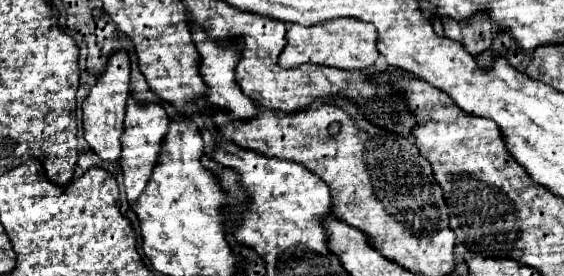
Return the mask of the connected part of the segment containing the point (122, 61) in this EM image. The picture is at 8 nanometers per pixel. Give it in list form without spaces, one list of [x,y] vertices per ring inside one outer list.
[[[116,50],[106,64],[106,70],[98,76],[98,82],[92,86],[90,94],[86,96],[82,110],[84,110],[84,138],[90,148],[104,160],[116,162],[120,158],[120,136],[122,136],[122,122],[126,112],[126,100],[130,96],[130,60],[126,50]]]

